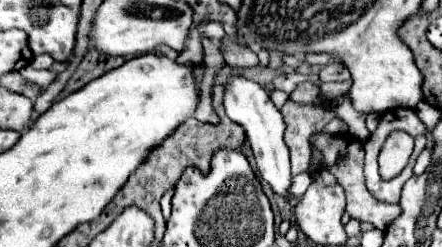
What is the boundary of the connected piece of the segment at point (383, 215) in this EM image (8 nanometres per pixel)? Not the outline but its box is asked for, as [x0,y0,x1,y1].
[310,132,400,230]

